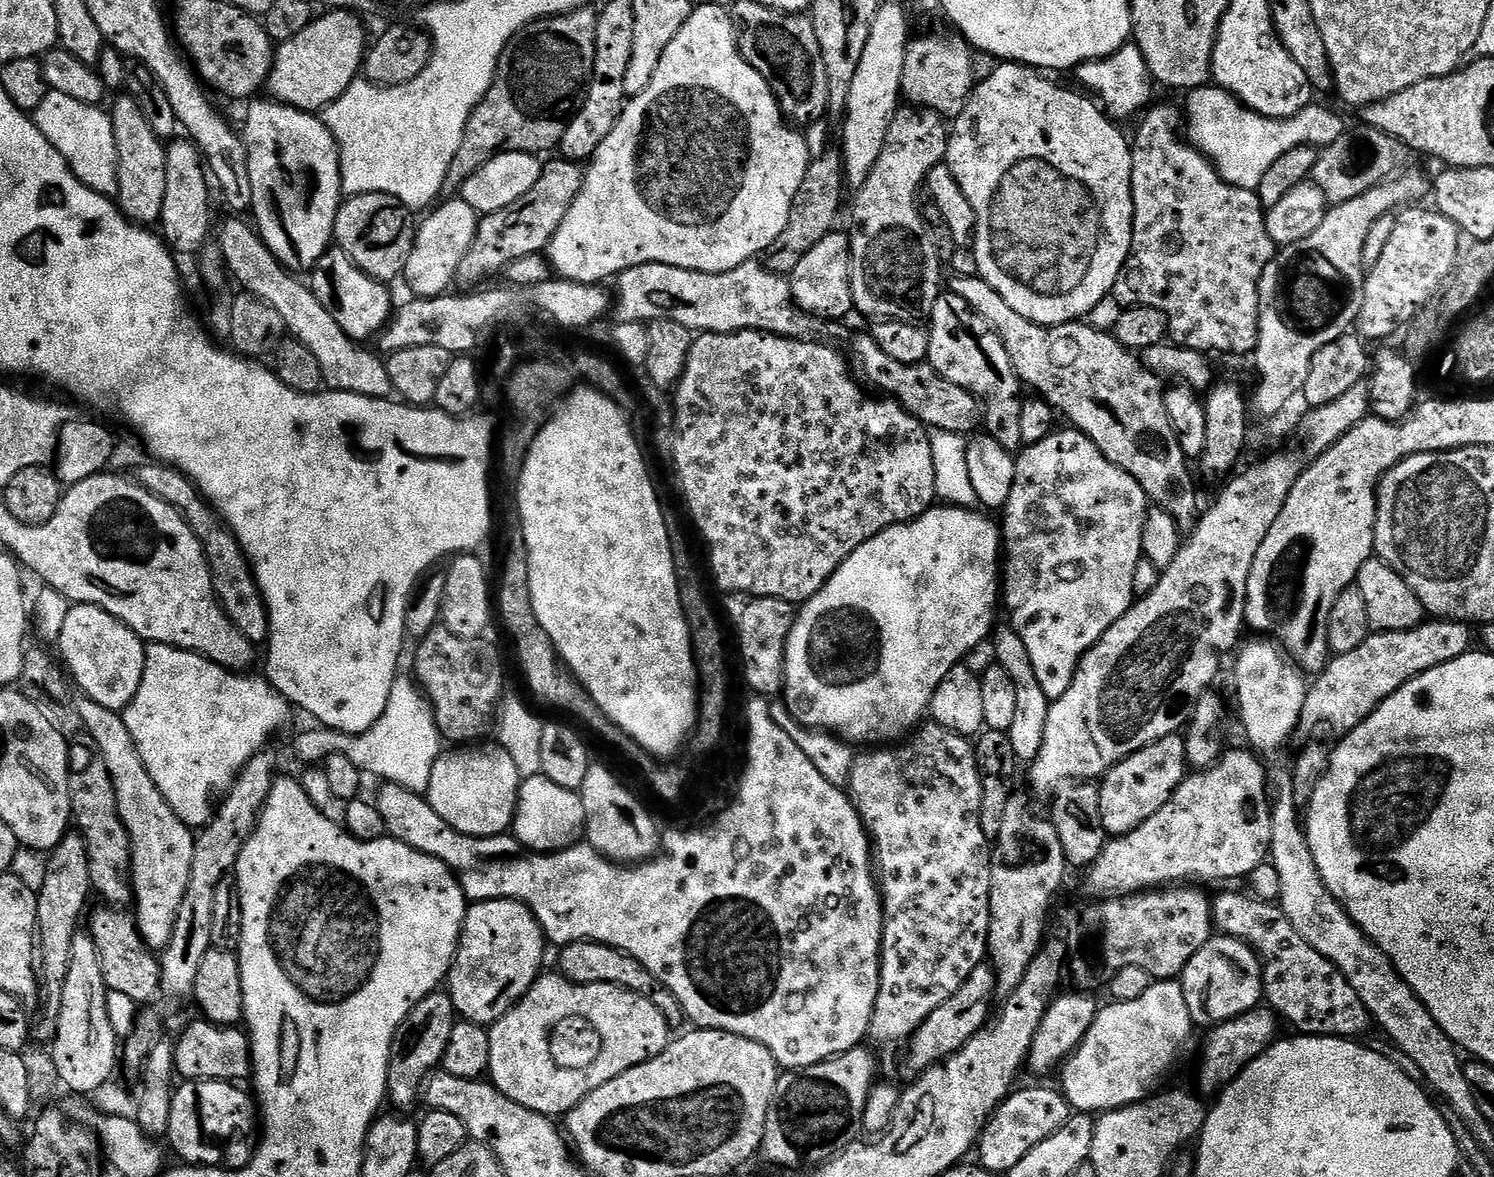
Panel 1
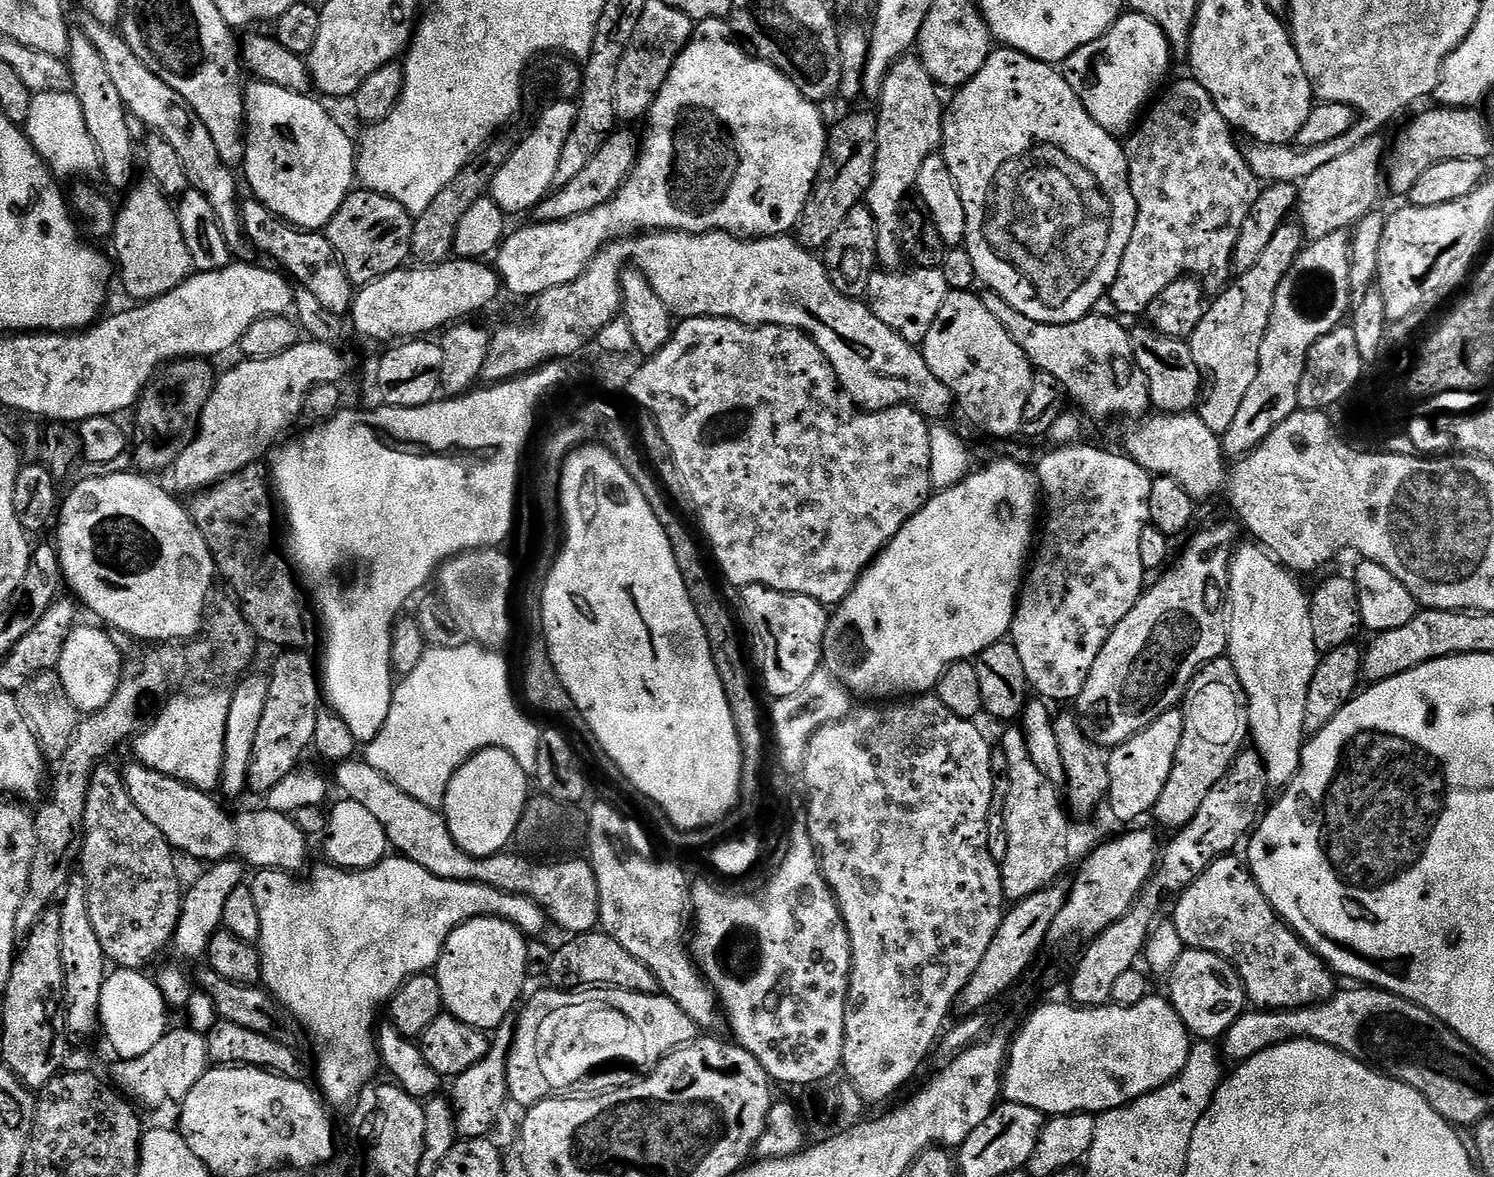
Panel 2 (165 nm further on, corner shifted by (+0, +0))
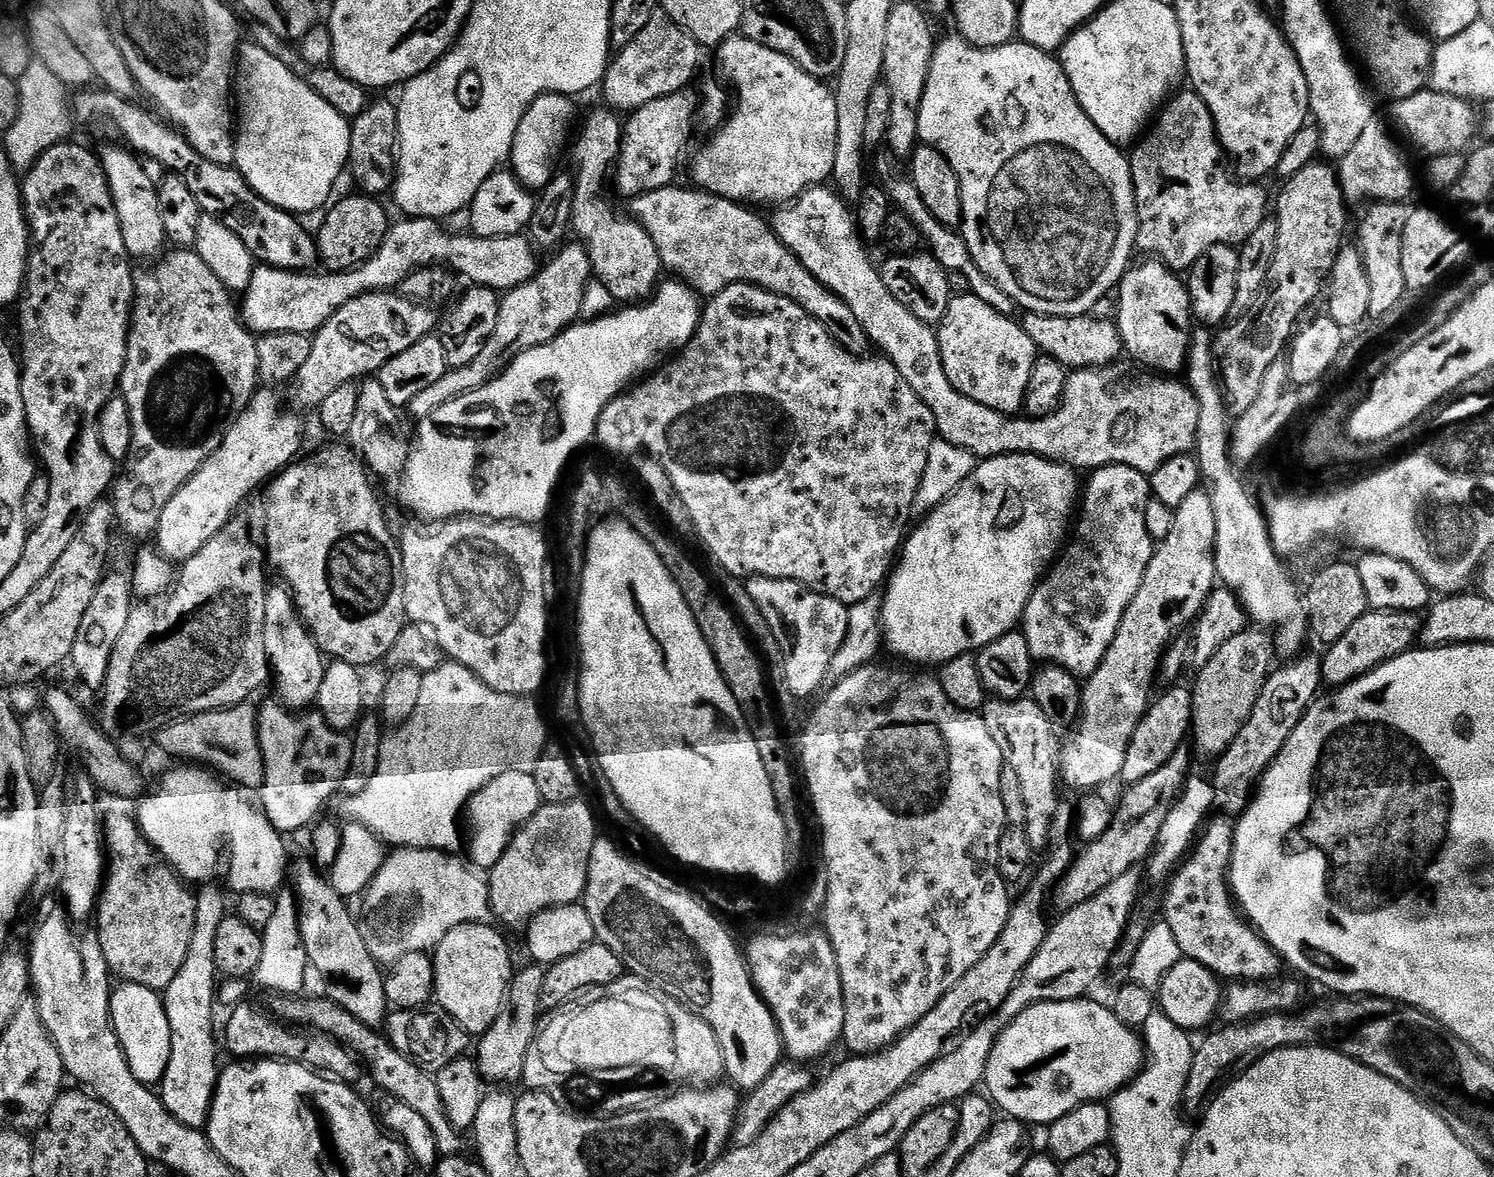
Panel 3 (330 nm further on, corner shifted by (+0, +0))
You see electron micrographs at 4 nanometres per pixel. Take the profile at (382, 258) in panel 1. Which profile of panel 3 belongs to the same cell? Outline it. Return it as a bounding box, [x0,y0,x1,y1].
[315,194,390,272]

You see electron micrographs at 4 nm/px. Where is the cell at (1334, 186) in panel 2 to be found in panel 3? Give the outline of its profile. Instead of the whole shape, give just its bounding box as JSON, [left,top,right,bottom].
[1338,90,1478,202]

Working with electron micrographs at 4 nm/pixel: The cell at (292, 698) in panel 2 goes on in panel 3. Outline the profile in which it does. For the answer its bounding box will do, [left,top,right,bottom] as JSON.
[266,587,326,710]

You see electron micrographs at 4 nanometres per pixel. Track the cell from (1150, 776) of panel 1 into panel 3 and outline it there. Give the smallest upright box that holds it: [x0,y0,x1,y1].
[1119,687,1192,785]

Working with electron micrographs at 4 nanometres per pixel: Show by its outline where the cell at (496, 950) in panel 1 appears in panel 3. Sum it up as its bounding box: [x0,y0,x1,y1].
[434,924,514,1038]

